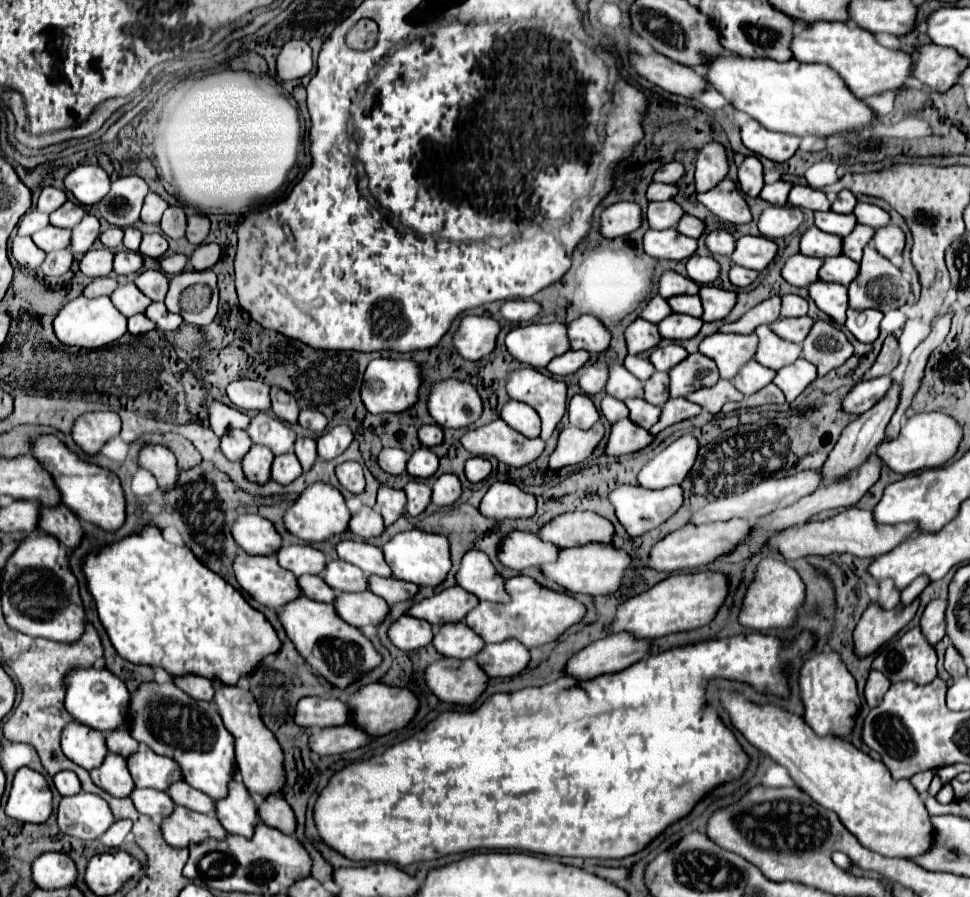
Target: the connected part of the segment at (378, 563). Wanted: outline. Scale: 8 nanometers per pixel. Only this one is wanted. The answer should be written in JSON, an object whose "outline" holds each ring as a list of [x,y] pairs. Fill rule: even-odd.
{"outline":[[[342,540],[338,542],[336,550],[338,550],[340,560],[358,566],[366,574],[392,576],[392,570],[384,560],[382,550],[376,548],[374,544],[368,544],[364,540]]]}

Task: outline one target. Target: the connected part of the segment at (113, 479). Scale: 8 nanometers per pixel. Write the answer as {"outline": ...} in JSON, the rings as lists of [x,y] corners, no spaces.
{"outline":[[[40,436],[34,442],[32,454],[40,460],[40,464],[54,476],[56,486],[60,488],[62,502],[76,512],[80,520],[92,522],[106,532],[116,532],[126,520],[126,500],[120,486],[120,480],[114,472],[104,470],[96,464],[82,462],[74,452],[70,452],[56,436]]]}

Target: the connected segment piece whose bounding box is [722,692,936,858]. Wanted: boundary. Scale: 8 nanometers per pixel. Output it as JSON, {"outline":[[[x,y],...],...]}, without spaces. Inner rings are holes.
{"outline":[[[724,692],[722,702],[736,730],[740,730],[746,736],[746,740],[754,744],[760,752],[768,754],[774,762],[782,764],[790,772],[794,784],[804,792],[808,792],[812,800],[816,800],[820,806],[828,810],[834,810],[840,822],[846,826],[846,830],[852,832],[862,846],[866,846],[868,850],[880,856],[890,856],[890,858],[916,858],[928,852],[928,848],[932,848],[936,830],[930,822],[930,814],[924,806],[924,798],[918,794],[918,790],[912,786],[910,780],[896,782],[880,760],[872,760],[868,754],[864,754],[862,750],[858,750],[856,746],[852,746],[842,738],[832,738],[832,736],[822,738],[814,734],[814,730],[800,716],[784,712],[778,706],[756,706],[732,692]]]}

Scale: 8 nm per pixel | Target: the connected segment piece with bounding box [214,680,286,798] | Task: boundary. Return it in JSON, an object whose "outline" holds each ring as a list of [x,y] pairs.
{"outline":[[[214,680],[214,690],[216,690],[216,706],[224,720],[224,726],[236,738],[236,764],[244,778],[244,786],[250,792],[260,794],[262,798],[282,796],[286,786],[284,754],[280,744],[274,740],[272,732],[260,720],[260,712],[254,696],[250,692],[244,692],[238,686],[224,686],[218,680]]]}

